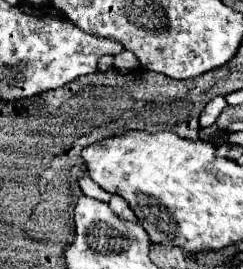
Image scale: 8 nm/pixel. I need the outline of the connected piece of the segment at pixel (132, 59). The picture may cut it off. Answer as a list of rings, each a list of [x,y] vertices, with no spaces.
[[[124,50],[122,54],[114,56],[114,68],[122,70],[122,72],[134,70],[134,68],[138,68],[138,58],[130,50]]]

